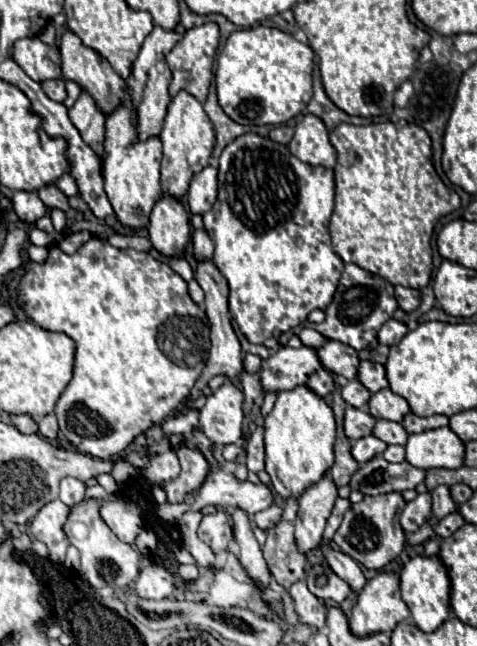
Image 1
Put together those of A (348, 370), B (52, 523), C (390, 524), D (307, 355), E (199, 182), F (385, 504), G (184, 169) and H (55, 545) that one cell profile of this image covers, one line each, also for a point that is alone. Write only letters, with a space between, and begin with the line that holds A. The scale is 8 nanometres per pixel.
A
B H
C F
D
E
G

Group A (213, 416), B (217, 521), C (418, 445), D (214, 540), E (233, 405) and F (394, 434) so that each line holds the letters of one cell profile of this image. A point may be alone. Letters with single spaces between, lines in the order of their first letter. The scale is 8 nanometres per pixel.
A E
B D
C
F

